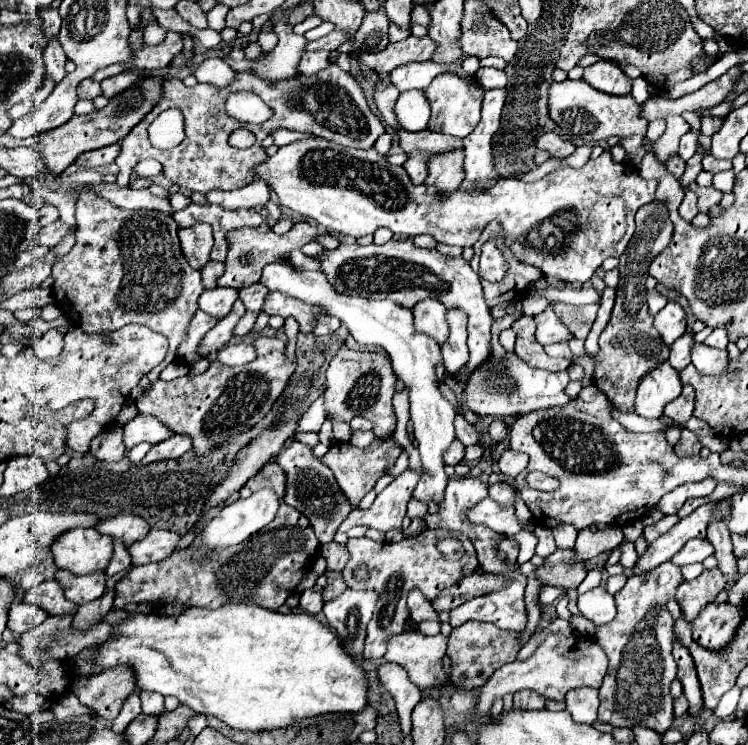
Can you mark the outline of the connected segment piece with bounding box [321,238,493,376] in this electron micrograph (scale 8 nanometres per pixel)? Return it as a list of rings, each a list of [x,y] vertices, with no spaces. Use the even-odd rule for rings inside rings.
[[[407,238],[403,242],[389,240],[383,246],[369,244],[341,244],[337,250],[325,250],[325,256],[321,258],[321,268],[327,274],[329,282],[335,284],[335,288],[349,296],[365,296],[373,300],[391,300],[403,308],[413,308],[417,302],[425,298],[435,298],[445,304],[445,308],[453,310],[459,308],[467,312],[469,324],[469,352],[471,358],[465,366],[467,376],[471,376],[483,362],[489,360],[491,354],[491,314],[489,306],[485,304],[481,280],[471,270],[471,266],[463,258],[447,258],[441,256],[437,250],[423,250],[415,248],[413,242]]]

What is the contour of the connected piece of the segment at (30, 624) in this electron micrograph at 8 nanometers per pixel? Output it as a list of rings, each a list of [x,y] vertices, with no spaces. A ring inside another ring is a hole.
[[[13,602],[9,608],[9,622],[7,626],[15,634],[23,634],[35,626],[39,626],[47,618],[45,610],[27,602]]]

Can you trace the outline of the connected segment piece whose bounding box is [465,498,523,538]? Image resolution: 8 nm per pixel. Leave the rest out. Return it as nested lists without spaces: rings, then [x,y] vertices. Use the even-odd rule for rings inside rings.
[[[491,498],[477,502],[465,516],[471,524],[483,524],[497,534],[505,534],[507,538],[513,538],[523,528],[515,518],[515,508],[499,508],[499,504]]]

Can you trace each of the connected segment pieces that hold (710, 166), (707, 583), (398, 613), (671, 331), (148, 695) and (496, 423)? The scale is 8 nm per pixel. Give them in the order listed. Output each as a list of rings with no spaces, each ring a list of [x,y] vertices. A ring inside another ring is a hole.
[[[705,154],[705,156],[703,156],[703,168],[705,168],[707,172],[717,174],[717,172],[721,172],[721,170],[729,170],[729,168],[731,168],[731,162],[729,162],[729,160],[717,160],[717,158],[713,158],[711,154]]]
[[[719,568],[703,570],[695,580],[683,582],[675,592],[675,600],[681,606],[683,618],[693,622],[703,606],[715,602],[717,594],[721,592],[721,584],[725,584],[725,580],[721,580]]]
[[[425,530],[415,538],[403,538],[397,544],[389,542],[375,542],[371,538],[349,538],[347,548],[351,552],[351,560],[343,568],[343,578],[349,588],[356,590],[377,590],[381,592],[381,600],[377,604],[377,610],[373,612],[373,618],[367,626],[367,636],[365,636],[365,646],[363,646],[363,656],[367,660],[377,660],[385,656],[387,642],[391,636],[401,634],[405,630],[405,624],[409,622],[409,608],[407,608],[407,594],[417,588],[423,592],[427,600],[433,600],[439,596],[441,590],[457,584],[461,578],[473,574],[477,570],[477,556],[473,544],[463,538],[463,556],[459,560],[449,560],[445,558],[437,542],[441,538],[449,536],[445,530]],[[363,564],[367,566],[367,578],[359,580],[355,576],[355,568]]]
[[[667,302],[667,306],[655,316],[655,328],[667,346],[671,346],[685,332],[685,326],[687,316],[677,302]]]
[[[139,690],[139,696],[141,696],[141,702],[143,702],[145,714],[157,714],[159,716],[163,712],[163,696],[161,694]]]
[[[501,418],[493,420],[493,422],[489,424],[489,436],[491,436],[493,442],[501,442],[501,440],[507,436],[507,424],[505,424]]]

